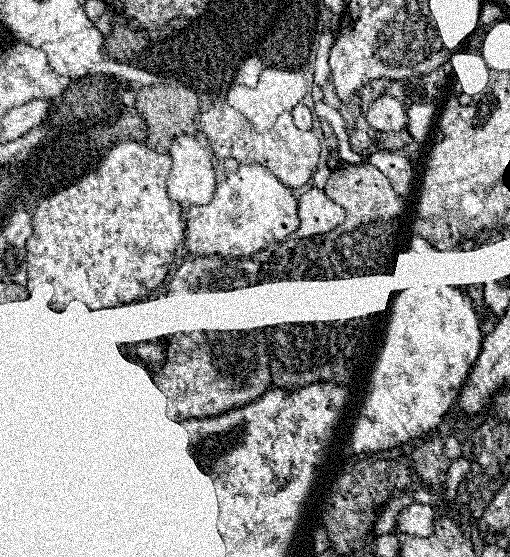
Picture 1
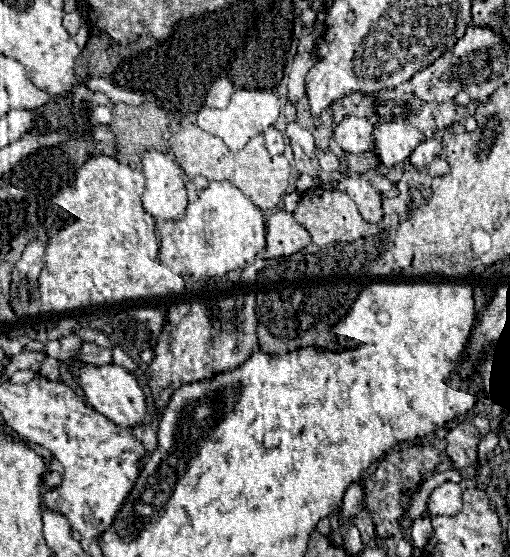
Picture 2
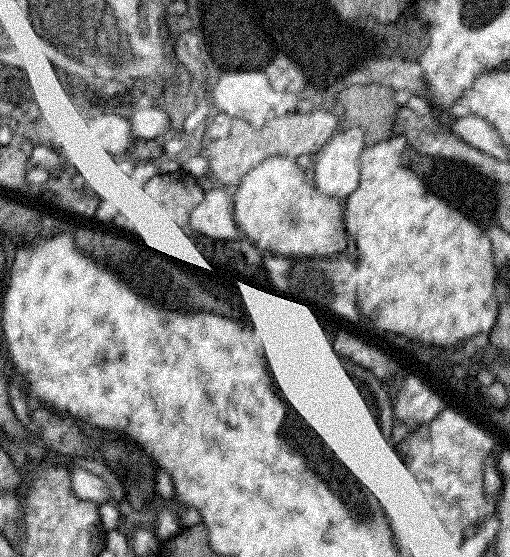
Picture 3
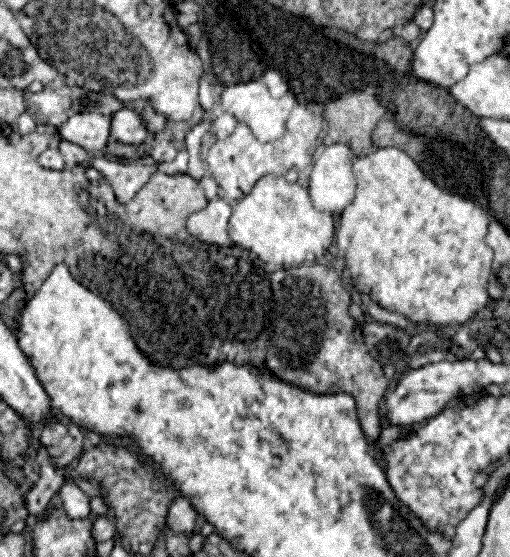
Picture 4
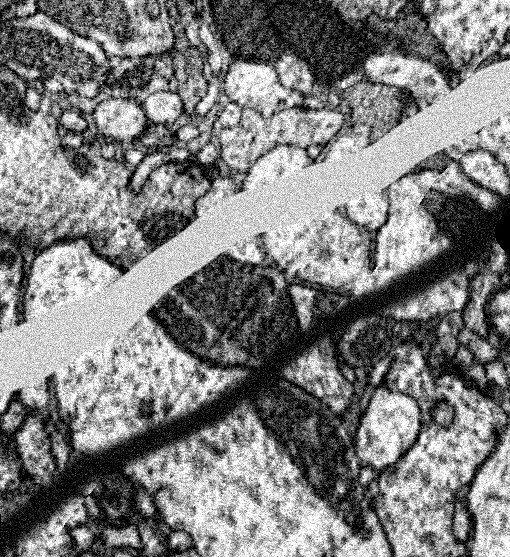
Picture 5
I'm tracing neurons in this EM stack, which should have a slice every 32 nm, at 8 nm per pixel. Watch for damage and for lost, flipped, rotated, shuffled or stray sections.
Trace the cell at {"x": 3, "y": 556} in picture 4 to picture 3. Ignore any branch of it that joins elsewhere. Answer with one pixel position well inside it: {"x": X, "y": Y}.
{"x": 2, "y": 508}

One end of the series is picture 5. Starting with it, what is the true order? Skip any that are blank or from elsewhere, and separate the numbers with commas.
5, 3, 2, 1, 4

